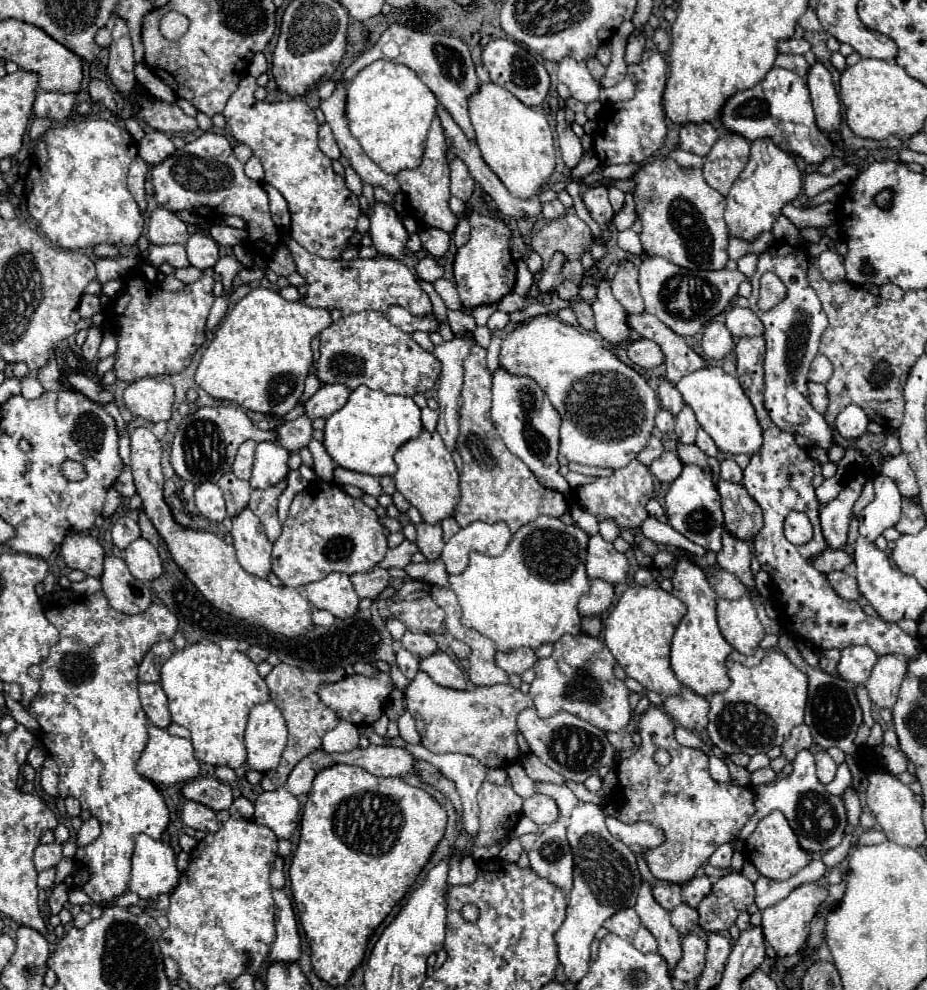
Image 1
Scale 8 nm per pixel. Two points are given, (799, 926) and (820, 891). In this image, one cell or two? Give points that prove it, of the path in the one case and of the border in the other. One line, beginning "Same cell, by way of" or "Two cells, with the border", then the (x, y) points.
Same cell, by way of (802, 904)

